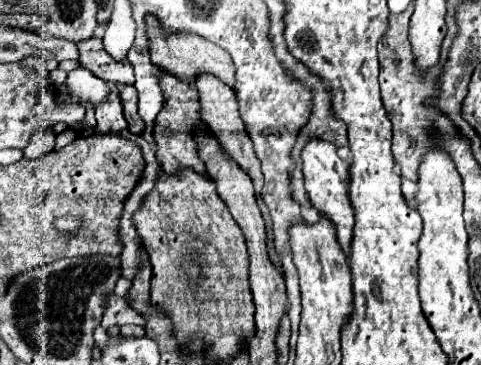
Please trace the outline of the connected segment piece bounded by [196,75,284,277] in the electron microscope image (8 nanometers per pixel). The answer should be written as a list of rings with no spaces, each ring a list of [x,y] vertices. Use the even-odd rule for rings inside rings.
[[[206,75],[204,79],[200,79],[200,83],[196,83],[196,89],[198,89],[198,93],[200,93],[200,105],[202,105],[200,113],[202,113],[202,119],[206,121],[208,129],[212,131],[212,135],[216,137],[216,141],[220,143],[220,149],[222,149],[232,161],[236,161],[238,167],[240,167],[242,171],[246,171],[248,177],[250,177],[252,183],[254,183],[256,201],[258,201],[258,207],[260,207],[262,219],[264,219],[264,223],[266,223],[266,235],[268,235],[268,243],[266,243],[266,245],[268,245],[268,257],[270,257],[270,263],[272,263],[272,265],[280,271],[280,275],[284,277],[284,267],[282,267],[282,263],[280,263],[280,259],[278,259],[278,255],[276,255],[276,251],[274,251],[272,219],[270,219],[270,215],[268,215],[268,207],[266,207],[264,201],[262,201],[262,185],[264,185],[264,177],[262,177],[262,171],[260,171],[260,159],[256,157],[254,147],[252,147],[252,141],[250,141],[250,137],[248,137],[248,133],[246,133],[246,127],[244,127],[244,123],[242,123],[242,119],[240,119],[240,113],[238,113],[238,101],[236,101],[236,97],[234,97],[234,91],[230,91],[230,87],[224,87],[224,83],[220,83],[218,79],[212,79],[210,75]]]

